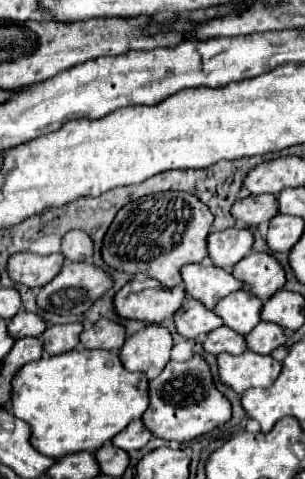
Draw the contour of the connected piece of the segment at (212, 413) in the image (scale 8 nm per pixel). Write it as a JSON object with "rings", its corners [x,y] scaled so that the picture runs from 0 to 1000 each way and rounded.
{"rings":[[[630,743],[616,756],[557,752],[525,785],[492,793],[492,848],[466,868],[479,894],[538,919],[623,923],[643,910],[682,906],[761,873],[754,835],[715,818],[689,760],[662,743]]]}

